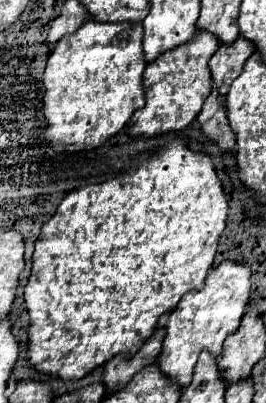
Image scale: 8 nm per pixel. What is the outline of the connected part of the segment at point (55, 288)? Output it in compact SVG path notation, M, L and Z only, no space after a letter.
M175 140L167 148L155 152L155 154L139 156L127 172L119 174L117 178L113 178L109 182L89 184L85 188L69 192L63 198L63 202L59 204L53 218L43 226L43 230L35 242L33 270L31 270L29 282L25 286L25 304L27 304L27 312L29 312L29 330L27 330L29 344L27 344L27 356L25 356L27 364L33 370L37 370L39 374L57 376L61 380L79 380L79 378L87 376L89 372L93 372L97 366L103 366L105 362L115 358L117 354L133 356L137 352L137 348L141 348L141 344L155 332L159 316L163 316L165 312L171 312L173 306L177 306L179 300L183 298L183 294L187 294L189 290L203 288L203 282L207 278L207 272L209 272L215 252L217 252L219 236L225 230L227 210L229 210L227 196L215 174L211 158L205 154L199 154L199 152L191 152L183 140Z

